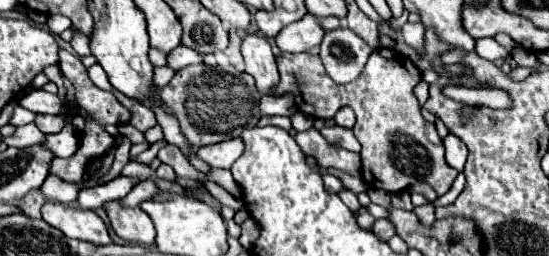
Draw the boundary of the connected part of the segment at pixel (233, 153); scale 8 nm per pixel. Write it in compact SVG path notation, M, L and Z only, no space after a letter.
M240 137L198 149L198 157L204 159L210 167L224 167L224 169L230 169L232 163L242 153L244 153L244 141Z

